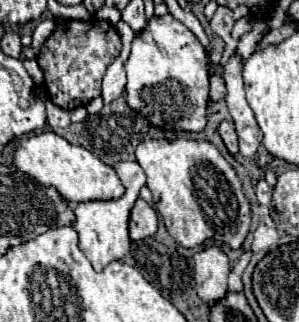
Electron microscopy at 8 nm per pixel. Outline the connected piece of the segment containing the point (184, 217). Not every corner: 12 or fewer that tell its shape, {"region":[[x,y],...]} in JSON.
{"region":[[205,139],[135,149],[181,247],[239,249],[251,217],[241,181]]}

